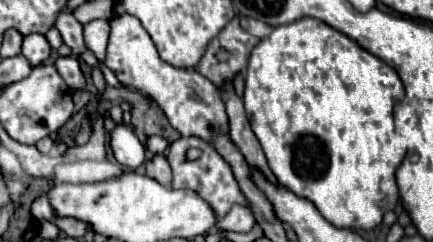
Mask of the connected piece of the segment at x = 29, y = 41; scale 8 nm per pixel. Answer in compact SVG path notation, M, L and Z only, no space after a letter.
M30 33L24 37L22 43L22 55L30 61L30 65L40 65L42 61L46 61L50 57L50 43L46 41L46 37L42 33Z

